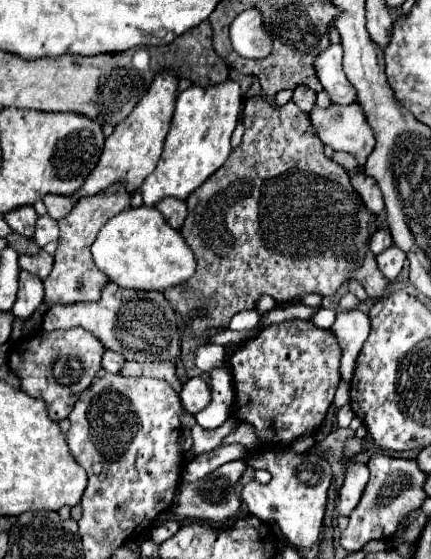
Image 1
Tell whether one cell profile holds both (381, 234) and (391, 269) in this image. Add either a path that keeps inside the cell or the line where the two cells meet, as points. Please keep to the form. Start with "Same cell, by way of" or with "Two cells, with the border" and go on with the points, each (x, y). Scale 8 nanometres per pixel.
Two cells, with the border (377, 256), (380, 253), (382, 253), (382, 251), (388, 249), (388, 247), (391, 247), (393, 244)

